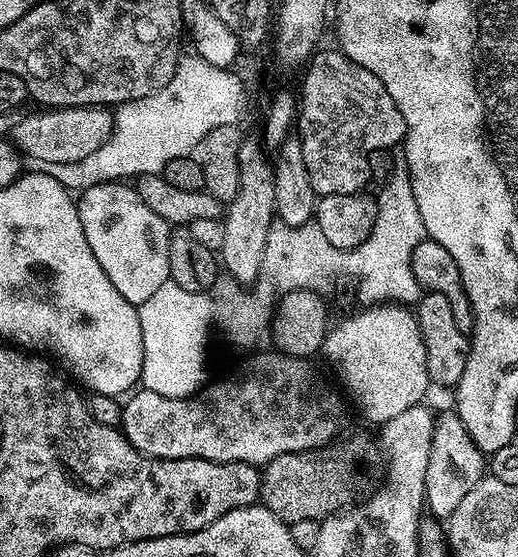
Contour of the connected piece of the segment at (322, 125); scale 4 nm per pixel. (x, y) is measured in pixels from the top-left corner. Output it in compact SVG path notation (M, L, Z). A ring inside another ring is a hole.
M318 49L307 63L309 71L299 91L299 117L295 126L301 139L303 164L318 196L359 194L370 185L371 152L393 150L405 141L403 112L391 100L391 92L375 76L355 64L340 49Z

